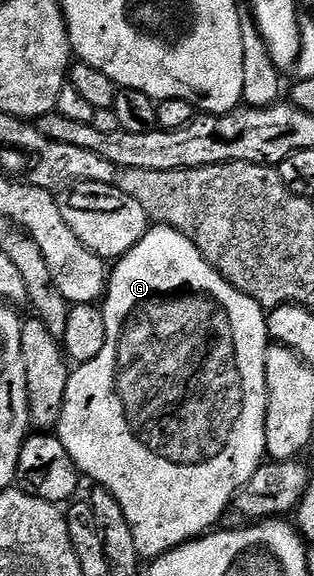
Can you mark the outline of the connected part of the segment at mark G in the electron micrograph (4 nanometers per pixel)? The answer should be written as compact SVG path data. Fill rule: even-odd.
M154 224L146 231L146 235L136 243L133 248L124 255L123 258L117 259L113 263L112 269L108 274L106 284L106 292L100 302L102 315L104 316L104 325L108 328L108 340L104 340L104 349L100 352L100 356L96 356L96 360L88 360L81 363L77 368L71 369L70 372L70 389L64 396L64 408L62 409L62 421L60 423L60 437L64 448L70 451L70 455L76 460L76 465L83 475L86 474L101 489L112 492L112 496L116 496L116 500L120 500L120 508L124 508L124 516L128 516L128 524L132 528L132 536L136 536L136 548L142 553L143 559L153 560L162 554L167 554L170 550L174 550L177 546L182 546L192 538L201 538L203 534L213 531L215 527L223 521L224 515L231 509L234 498L243 486L248 484L248 480L252 480L252 476L258 471L258 467L262 465L267 457L266 453L266 347L268 345L268 335L266 333L266 315L267 311L256 300L252 300L244 292L240 292L228 280L224 280L224 276L216 268L212 268L212 264L208 264L208 260L198 251L196 244L192 244L192 240L188 240L188 236L184 236L178 230L174 230L170 226Z

